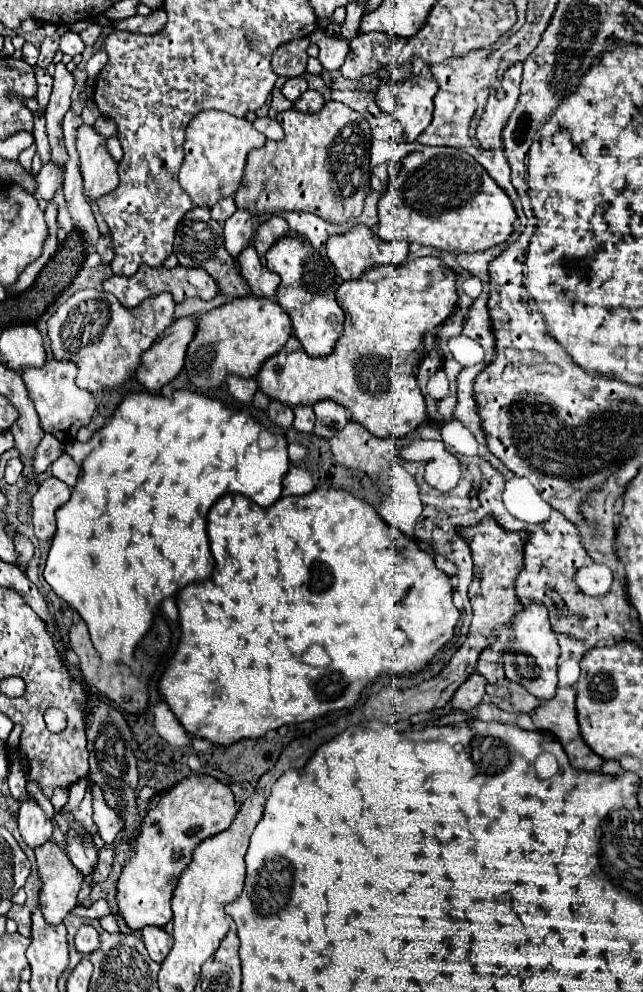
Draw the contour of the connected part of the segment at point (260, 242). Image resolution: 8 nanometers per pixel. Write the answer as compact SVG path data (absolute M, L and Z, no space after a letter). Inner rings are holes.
M270 217L266 223L262 223L258 227L258 233L256 233L256 251L260 255L260 262L264 265L265 255L268 253L268 249L282 237L288 237L290 235L290 227L288 223L282 219L282 217Z

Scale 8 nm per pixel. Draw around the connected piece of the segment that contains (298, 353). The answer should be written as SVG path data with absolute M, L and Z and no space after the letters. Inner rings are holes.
M420 257L406 261L404 265L382 265L370 269L362 281L342 283L336 291L336 299L346 311L344 333L336 343L336 349L328 357L308 357L296 337L290 337L284 349L270 357L260 373L258 387L274 401L288 407L310 405L314 407L320 399L330 399L340 403L352 413L352 419L366 427L376 437L406 437L426 423L426 401L420 393L416 381L398 379L396 367L410 361L424 337L436 335L436 329L454 313L456 309L456 273L448 269L440 257Z

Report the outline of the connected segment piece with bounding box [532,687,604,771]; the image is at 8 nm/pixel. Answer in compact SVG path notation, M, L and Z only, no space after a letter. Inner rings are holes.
M558 687L558 693L550 703L542 703L534 711L532 721L538 731L552 731L562 743L572 767L586 771L600 771L604 759L598 757L582 739L576 719L576 691Z

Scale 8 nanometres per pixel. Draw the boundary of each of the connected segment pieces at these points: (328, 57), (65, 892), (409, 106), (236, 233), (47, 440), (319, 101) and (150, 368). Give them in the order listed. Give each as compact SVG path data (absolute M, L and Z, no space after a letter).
M316 29L312 35L310 35L312 43L318 43L320 47L320 55L318 55L318 61L322 63L324 71L338 71L342 67L342 63L346 61L346 55L348 55L348 43L344 39L334 39L334 37L328 37L322 29Z
M54 841L46 843L46 847L38 847L38 851L34 851L34 853L36 853L36 861L38 861L40 879L42 879L42 891L40 891L42 915L44 915L46 923L60 925L64 921L64 917L76 907L76 897L78 897L80 885L84 881L84 875L72 865L66 851L62 847L58 847Z
M410 77L404 83L394 85L396 97L396 121L404 127L404 135L408 143L416 141L432 119L432 99L438 91L438 83L434 79Z
M236 211L226 223L224 223L224 241L226 249L236 257L242 249L248 247L248 241L252 237L254 217L246 215L246 211Z
M44 433L42 443L38 447L38 455L34 457L34 469L38 473L44 473L52 465L52 461L58 459L62 453L64 453L64 443L58 437Z
M306 91L296 103L294 103L294 109L298 111L304 111L304 113L316 113L320 111L324 105L324 97L318 93L318 91Z
M196 313L184 319L176 319L156 339L156 343L146 353L142 353L142 367L136 379L148 391L160 391L162 385L170 383L180 373L184 367L186 347L198 331L198 317L200 315Z

